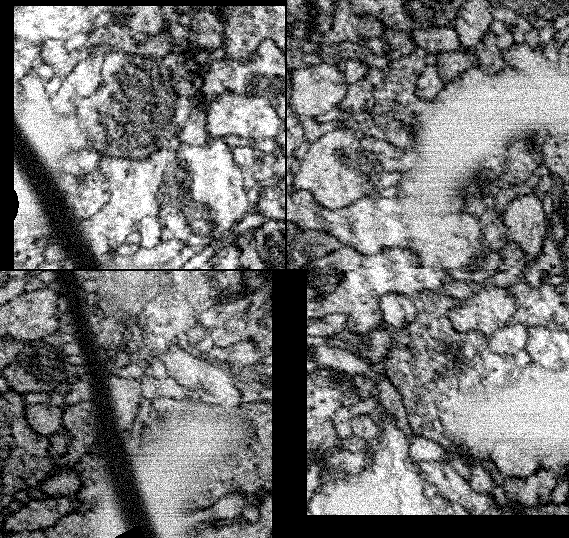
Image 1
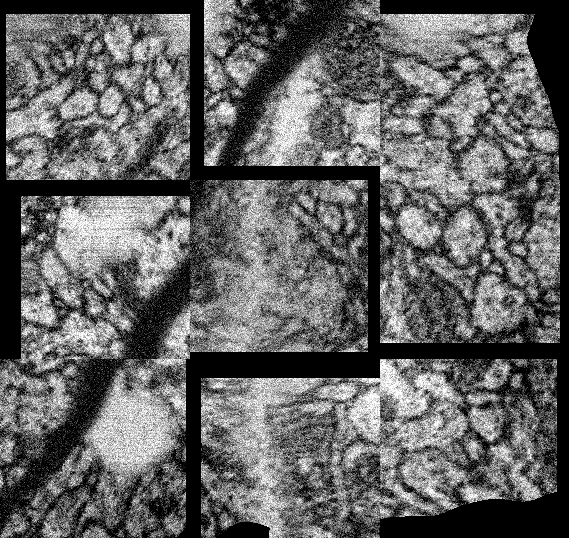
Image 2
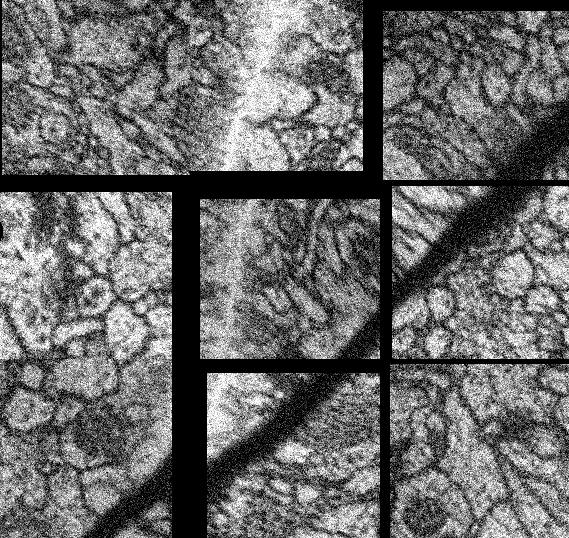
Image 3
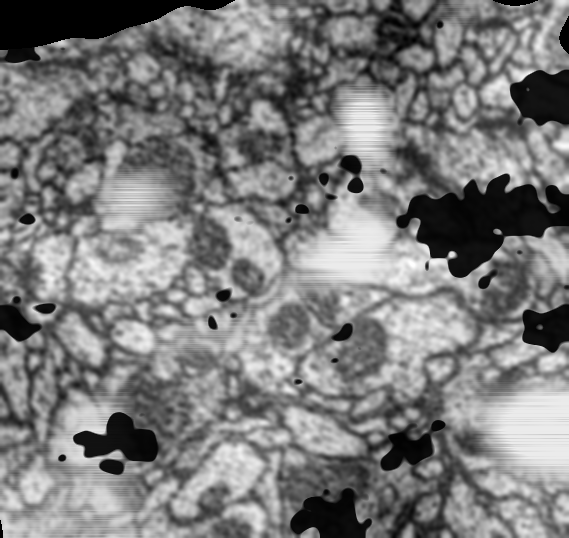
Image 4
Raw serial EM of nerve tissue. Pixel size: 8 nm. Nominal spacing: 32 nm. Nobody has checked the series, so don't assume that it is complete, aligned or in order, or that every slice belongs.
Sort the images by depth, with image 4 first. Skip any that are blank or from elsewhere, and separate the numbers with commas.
4, 2, 1, 3

